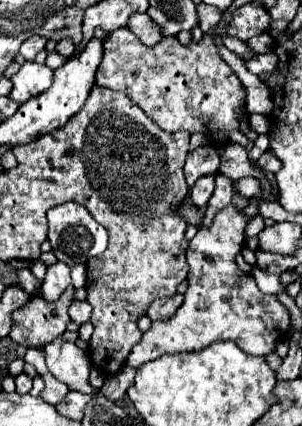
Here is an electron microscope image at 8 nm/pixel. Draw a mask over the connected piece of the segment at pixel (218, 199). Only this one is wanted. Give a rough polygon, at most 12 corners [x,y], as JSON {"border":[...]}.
{"border":[[216,175],[216,189],[208,201],[208,213],[202,225],[222,211],[238,193],[234,181]]}

